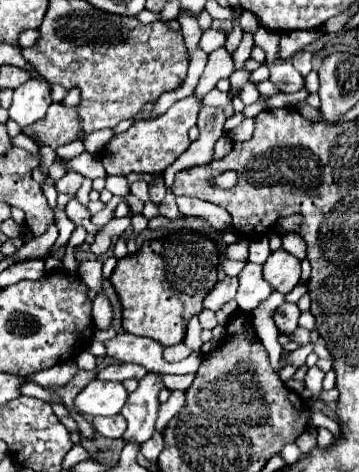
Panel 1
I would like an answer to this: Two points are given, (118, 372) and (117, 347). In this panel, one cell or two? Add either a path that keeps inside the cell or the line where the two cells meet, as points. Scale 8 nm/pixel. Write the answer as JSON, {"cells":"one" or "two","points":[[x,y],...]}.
{"cells":"two","points":[[121,363],[141,364],[142,366],[144,366],[144,368],[146,368],[146,370],[148,370],[148,373]]}

